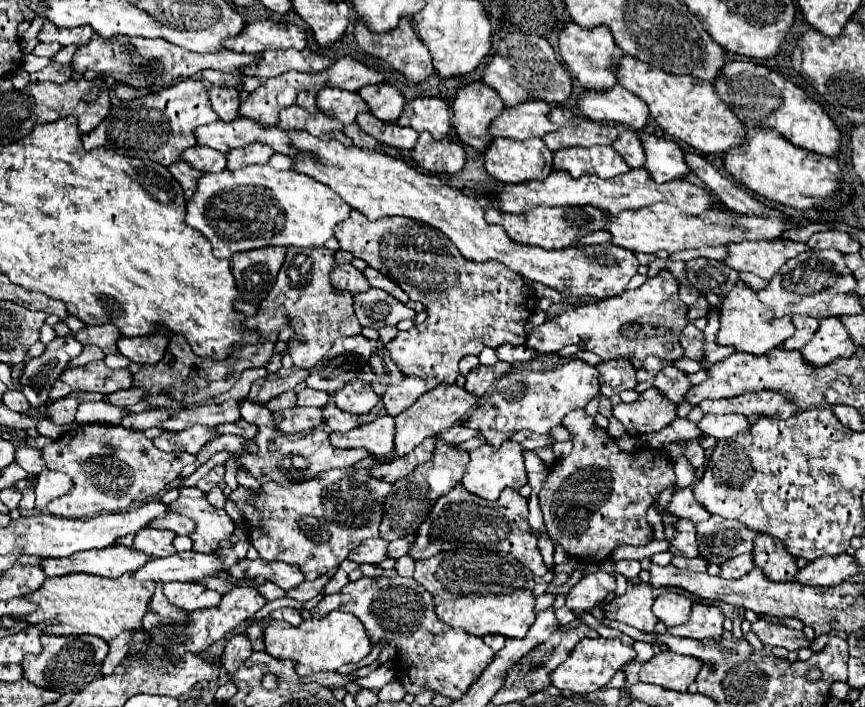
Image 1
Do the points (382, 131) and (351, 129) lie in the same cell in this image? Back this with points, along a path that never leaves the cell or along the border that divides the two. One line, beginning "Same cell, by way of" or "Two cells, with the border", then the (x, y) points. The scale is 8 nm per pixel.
Two cells, with the border (356, 121), (360, 130), (375, 138), (380, 145)

